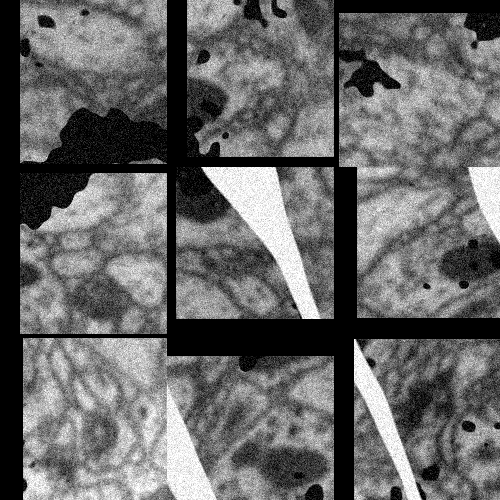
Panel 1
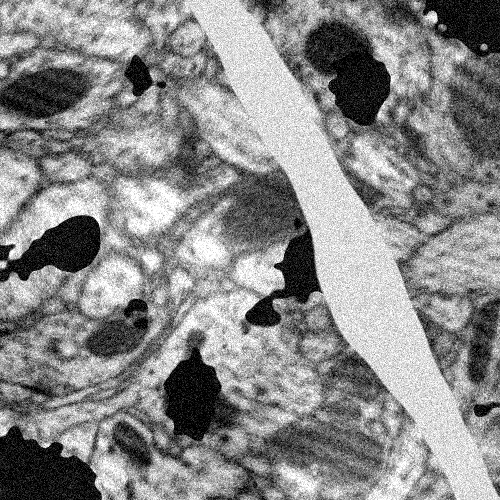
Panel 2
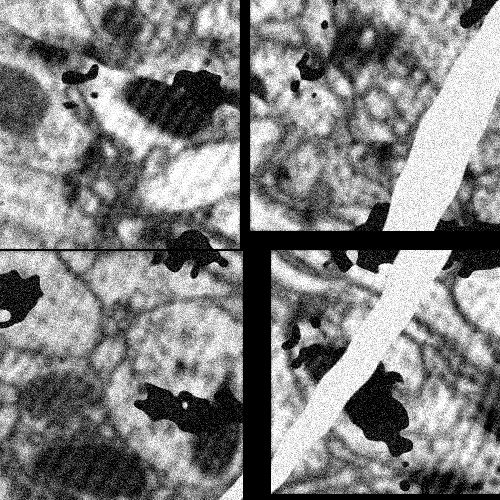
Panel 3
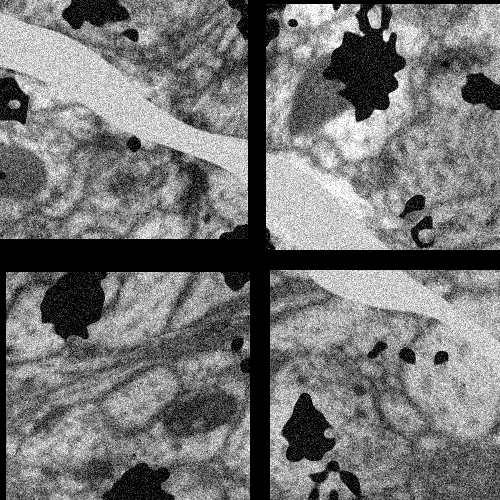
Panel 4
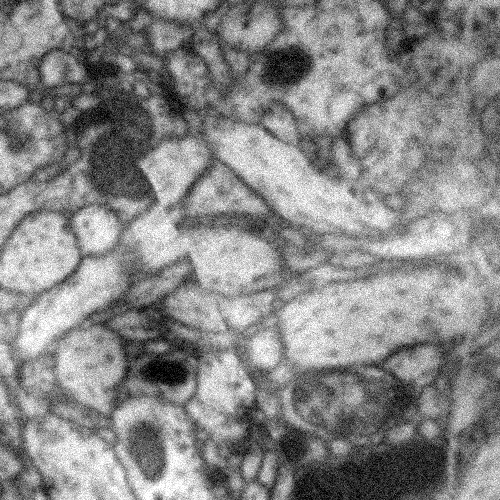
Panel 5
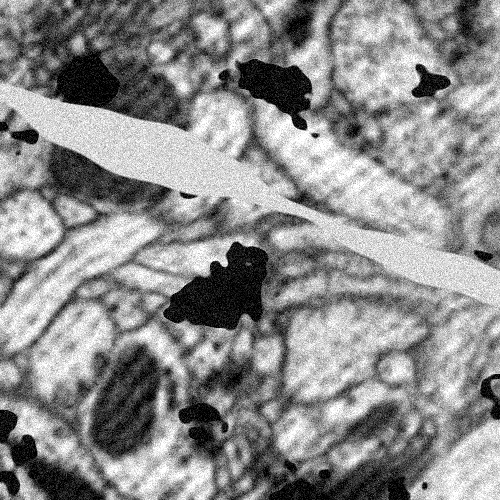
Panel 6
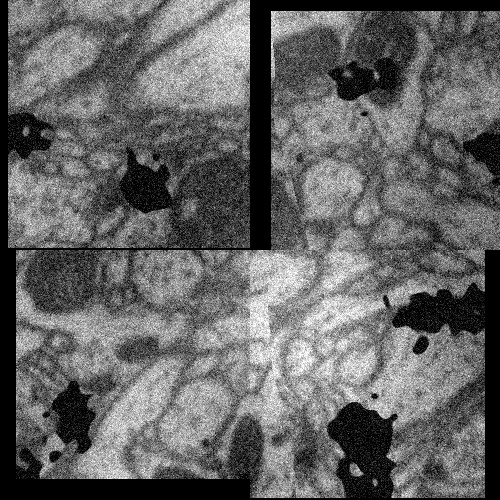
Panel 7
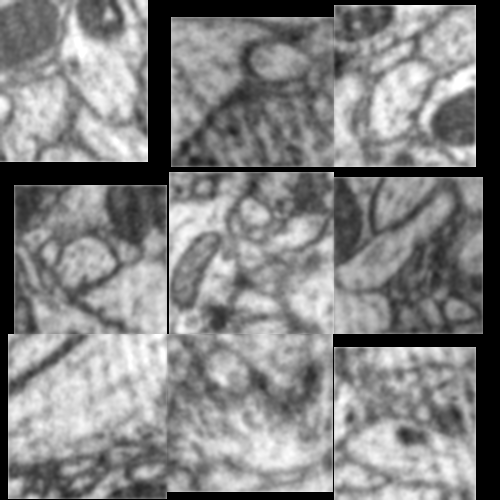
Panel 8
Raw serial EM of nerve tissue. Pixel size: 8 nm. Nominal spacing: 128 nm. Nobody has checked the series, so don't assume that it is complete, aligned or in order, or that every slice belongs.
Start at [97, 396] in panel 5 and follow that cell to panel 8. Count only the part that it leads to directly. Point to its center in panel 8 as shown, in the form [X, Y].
[399, 94]

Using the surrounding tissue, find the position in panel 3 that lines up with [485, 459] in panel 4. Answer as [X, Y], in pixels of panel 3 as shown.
[53, 384]

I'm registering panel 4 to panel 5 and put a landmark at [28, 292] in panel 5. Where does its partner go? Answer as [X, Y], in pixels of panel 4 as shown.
[28, 359]

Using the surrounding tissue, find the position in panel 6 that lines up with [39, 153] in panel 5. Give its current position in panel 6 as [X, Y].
[14, 120]

